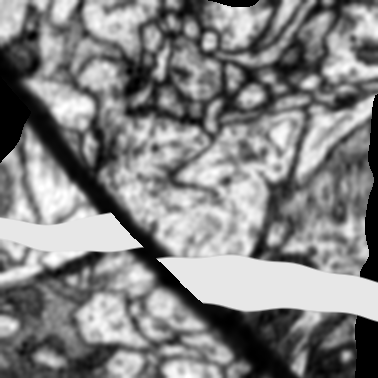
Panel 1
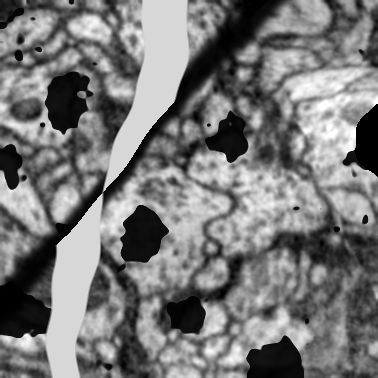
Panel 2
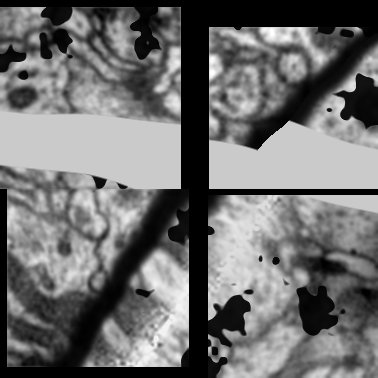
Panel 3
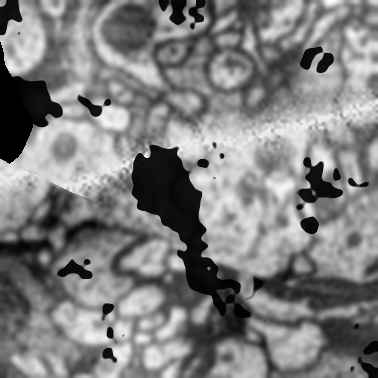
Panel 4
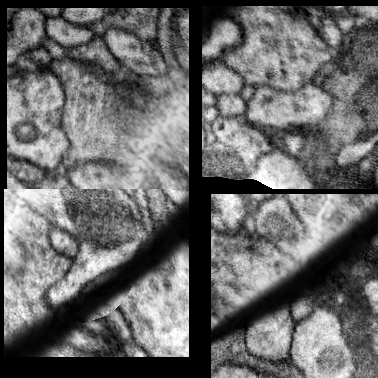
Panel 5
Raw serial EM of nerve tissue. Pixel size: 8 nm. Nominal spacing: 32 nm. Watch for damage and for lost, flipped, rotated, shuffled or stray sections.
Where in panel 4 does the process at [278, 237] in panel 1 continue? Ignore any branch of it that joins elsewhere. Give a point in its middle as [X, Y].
[301, 265]

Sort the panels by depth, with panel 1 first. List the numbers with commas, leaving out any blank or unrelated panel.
1, 2, 3, 4, 5

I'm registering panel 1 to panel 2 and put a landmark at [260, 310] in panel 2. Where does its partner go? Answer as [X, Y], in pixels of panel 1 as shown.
[115, 296]

